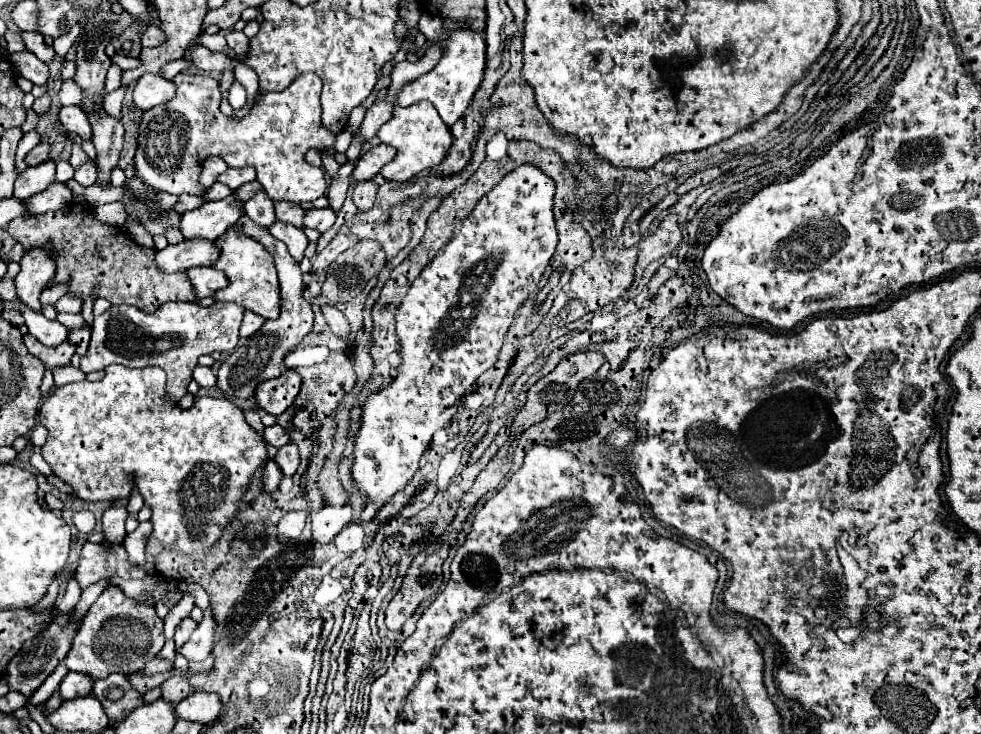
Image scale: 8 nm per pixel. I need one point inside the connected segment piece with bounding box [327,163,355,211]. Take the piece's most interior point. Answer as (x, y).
(336, 194)

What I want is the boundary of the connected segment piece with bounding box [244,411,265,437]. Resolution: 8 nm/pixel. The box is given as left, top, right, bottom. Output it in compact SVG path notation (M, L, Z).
M245 411L244 415L247 423L249 423L249 425L253 427L255 431L257 431L257 433L261 435L261 437L263 437L263 431L265 426L261 421L261 413L257 411Z

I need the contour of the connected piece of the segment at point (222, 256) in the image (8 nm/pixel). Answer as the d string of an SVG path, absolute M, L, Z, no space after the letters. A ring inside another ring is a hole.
M231 225L221 237L217 237L215 245L219 247L219 257L217 261L211 263L211 267L221 269L227 275L227 287L219 289L213 299L215 301L231 301L241 305L243 309L249 309L265 319L273 319L279 313L279 305L281 305L281 295L279 295L279 279L277 279L277 269L273 263L273 257L269 255L269 251L255 241L253 237L247 237L243 233L239 233L235 229L235 225Z

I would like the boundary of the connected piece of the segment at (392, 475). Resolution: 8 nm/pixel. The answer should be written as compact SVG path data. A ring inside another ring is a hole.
M523 163L519 165L517 169L513 169L509 175L503 177L501 183L497 183L497 187L493 187L487 195L483 195L483 199L477 203L477 207L471 211L471 215L467 219L461 221L461 229L459 233L447 243L445 251L435 257L429 265L423 267L423 271L419 273L419 277L413 281L413 285L409 287L405 299L401 301L401 305L397 307L395 311L395 325L397 325L397 339L399 339L399 345L401 345L401 365L397 367L397 375L393 377L393 381L385 387L381 387L377 393L371 393L365 401L365 405L361 407L361 427L355 435L355 449L353 449L353 465L351 465L351 479L353 479L353 485L355 489L361 493L363 497L363 503L365 505L371 505L371 503L387 503L397 491L401 491L411 479L413 475L417 473L419 469L419 459L421 455L425 453L425 449L429 447L431 443L431 437L435 431L439 431L441 427L445 427L453 415L457 413L459 405L463 403L463 397L469 395L473 391L473 383L479 379L481 373L485 373L489 367L495 365L497 361L497 355L501 351L501 345L503 345L503 337L509 329L509 325L513 323L515 319L515 311L521 307L521 303L529 297L529 283L531 281L539 281L551 255L555 253L555 247L557 247L557 225L555 225L555 215L553 215L553 195L555 195L555 181L549 179L537 165L531 165L531 163ZM449 329L449 343L445 343L443 347L437 345L437 339L439 337L439 331L447 331Z

